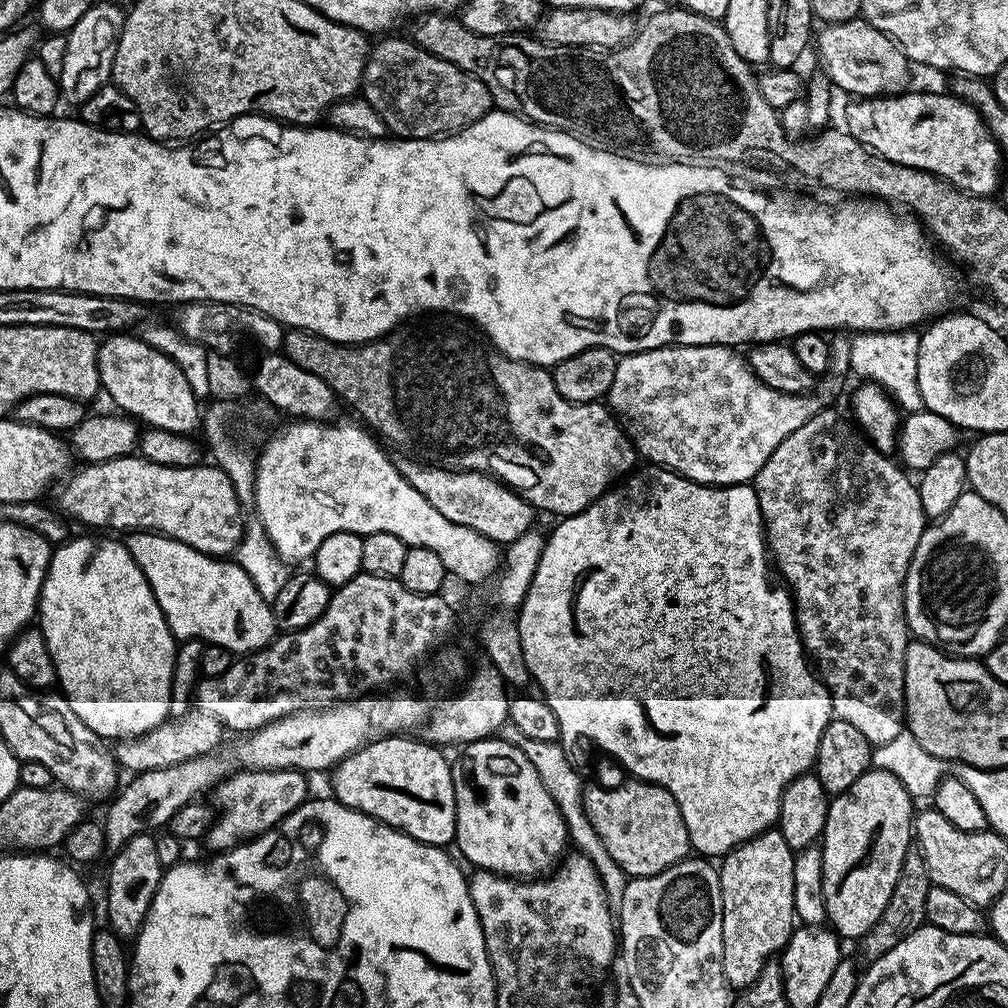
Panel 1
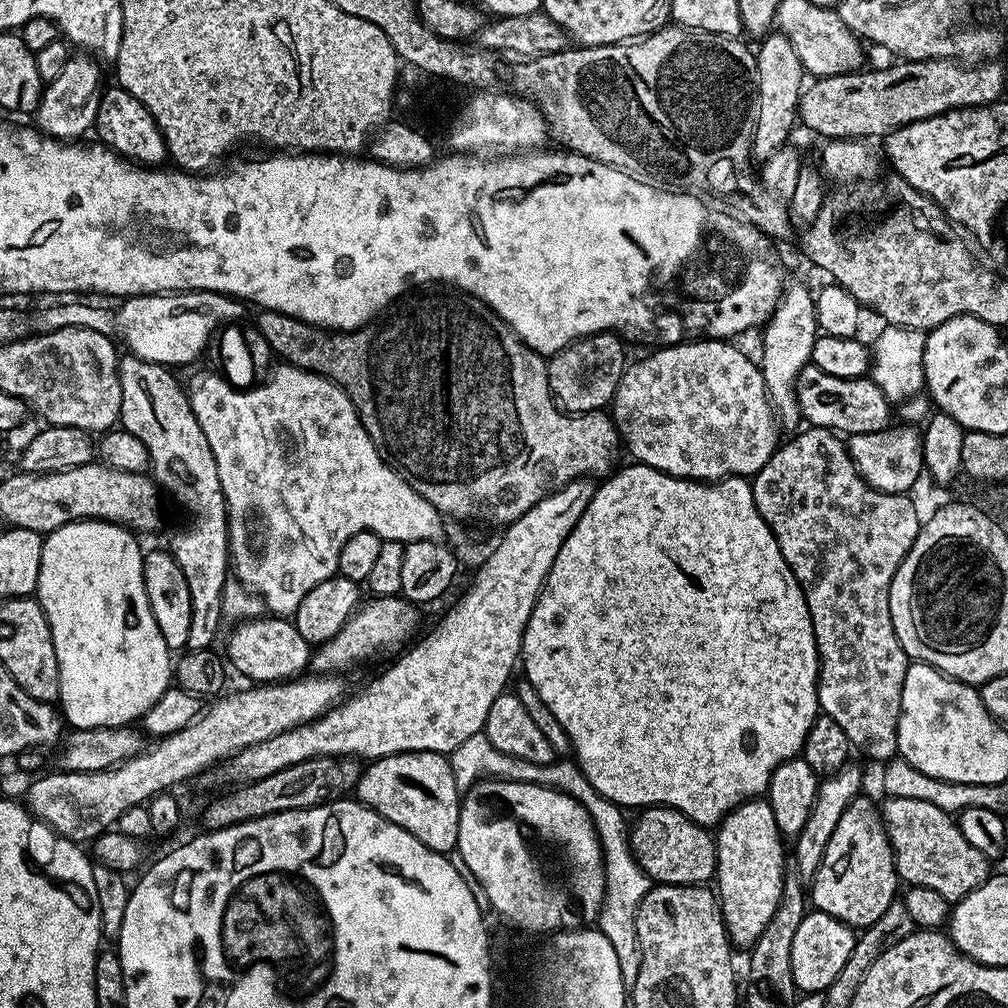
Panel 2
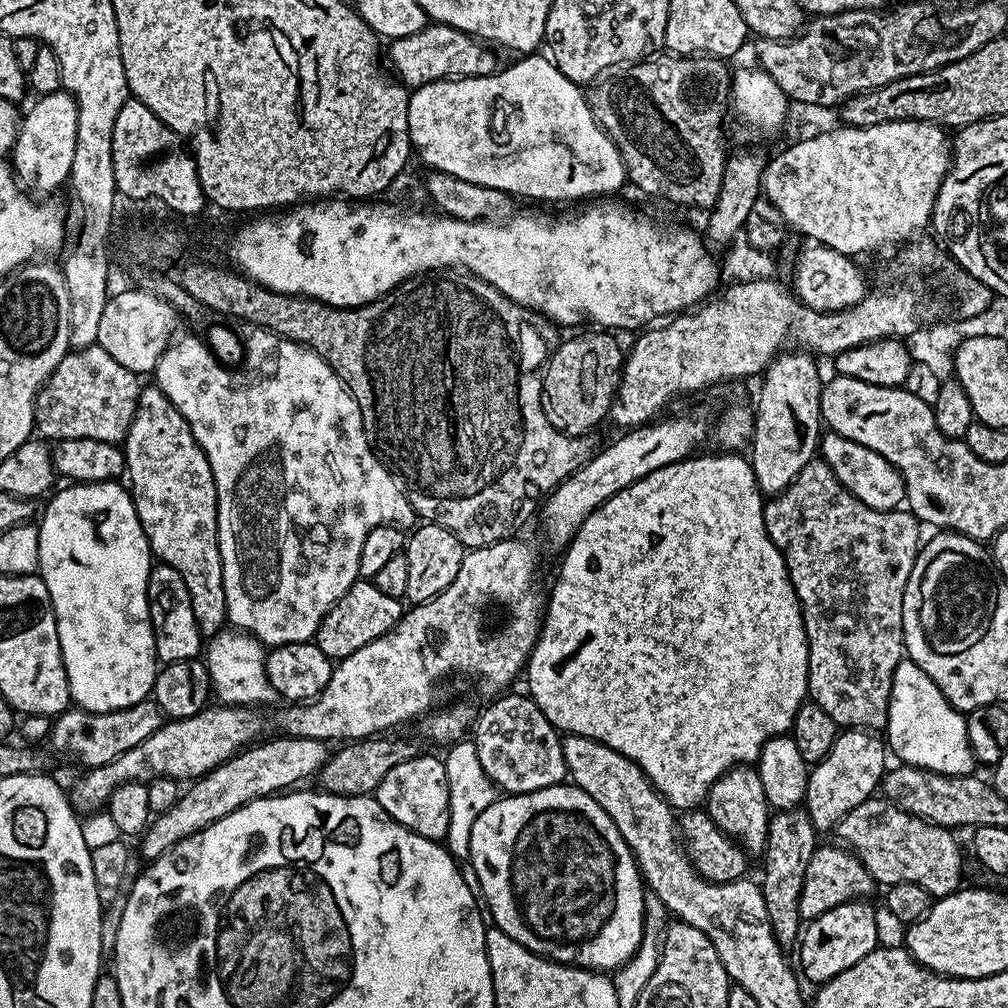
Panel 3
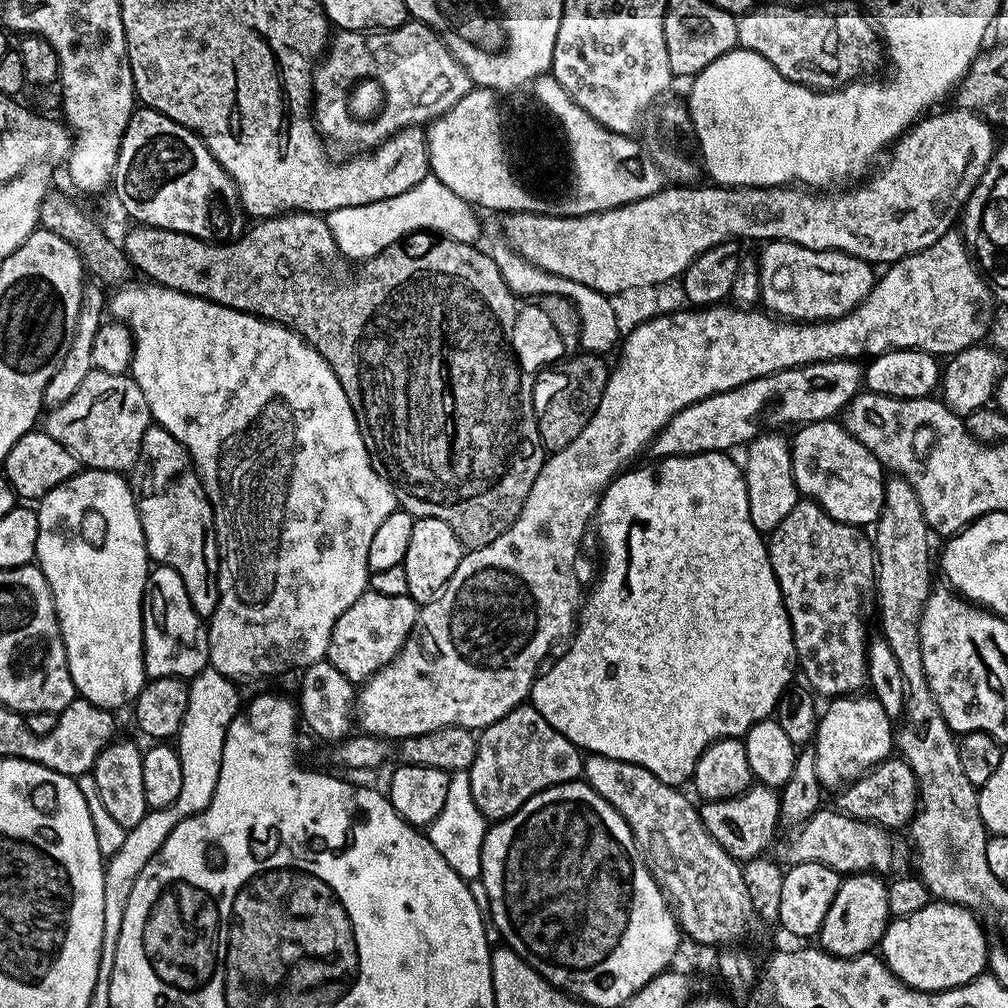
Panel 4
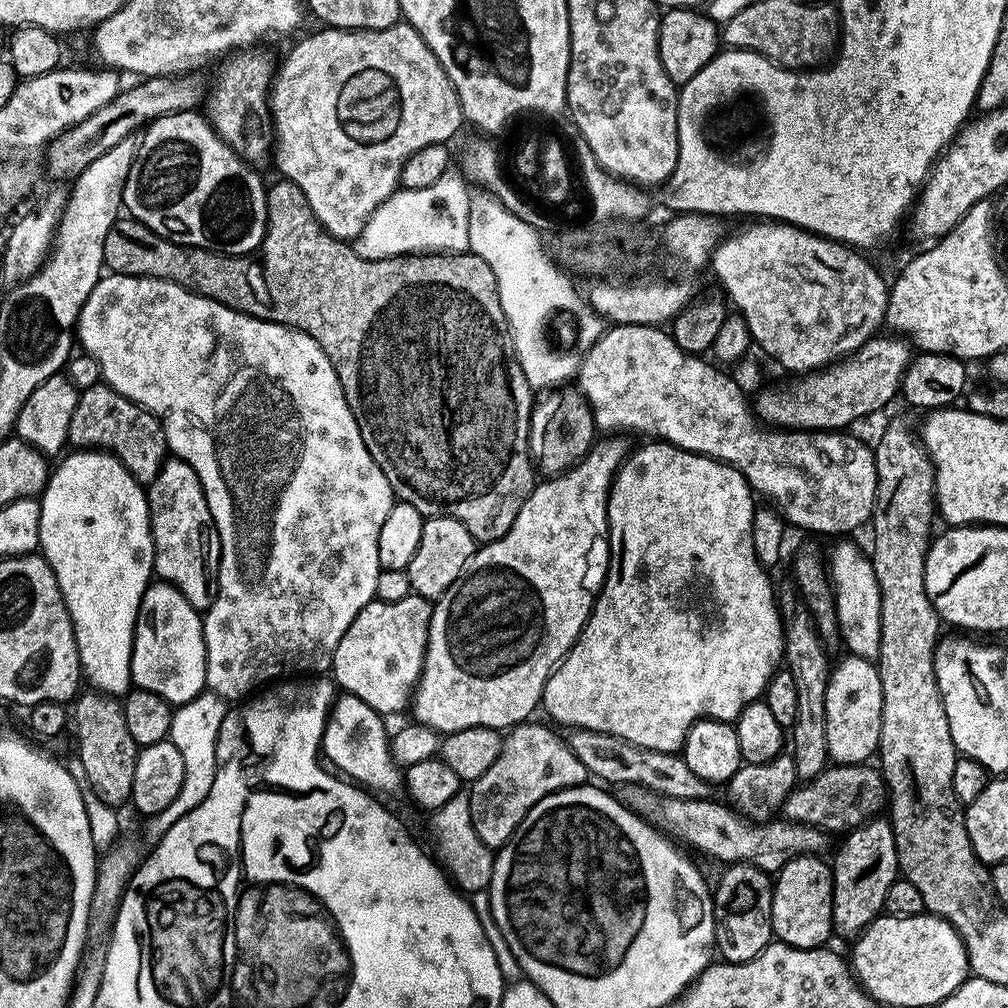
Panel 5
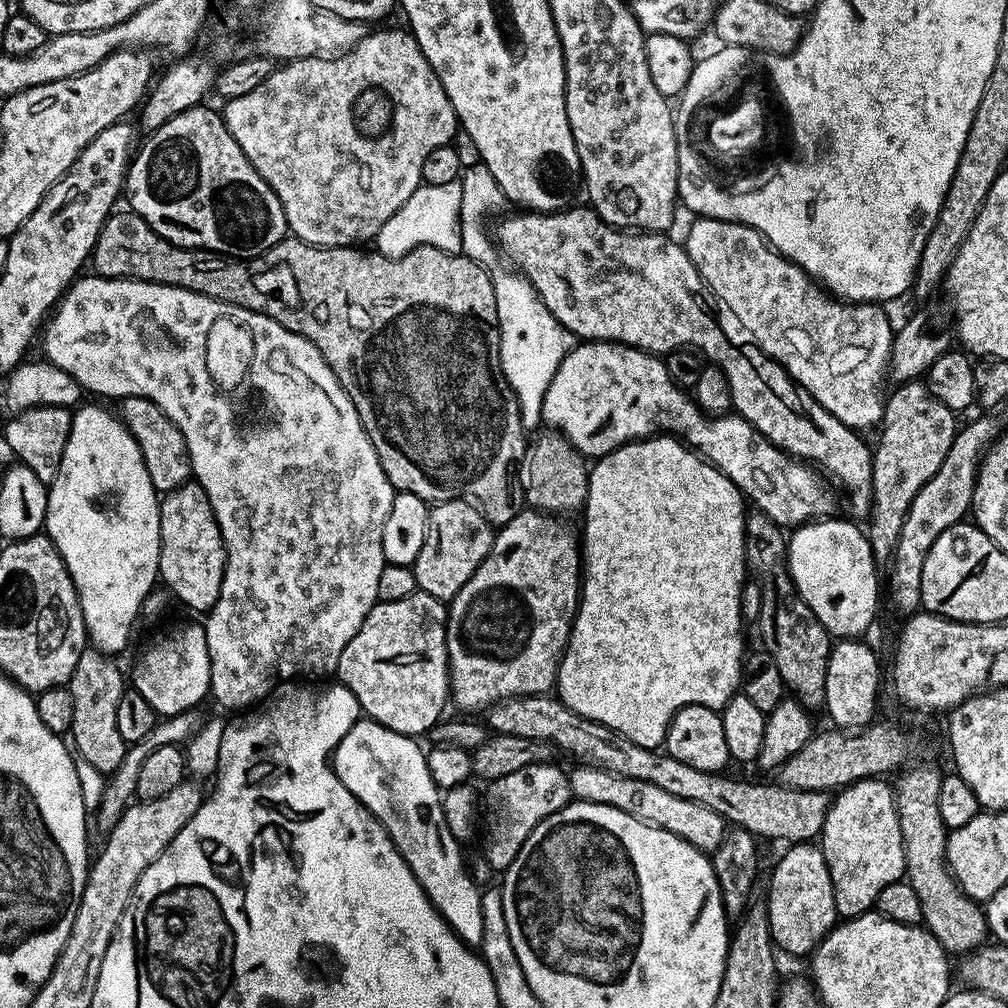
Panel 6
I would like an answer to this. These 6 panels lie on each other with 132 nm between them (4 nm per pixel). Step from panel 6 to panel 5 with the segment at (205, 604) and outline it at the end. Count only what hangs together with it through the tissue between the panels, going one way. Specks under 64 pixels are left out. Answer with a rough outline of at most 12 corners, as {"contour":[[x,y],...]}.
{"contour":[[198,474],[147,485],[152,566],[198,610],[220,592],[220,535]]}

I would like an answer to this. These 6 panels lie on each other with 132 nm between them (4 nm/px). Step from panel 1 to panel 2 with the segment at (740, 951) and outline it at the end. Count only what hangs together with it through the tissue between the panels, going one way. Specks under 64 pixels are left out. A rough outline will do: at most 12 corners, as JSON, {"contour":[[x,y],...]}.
{"contour":[[764,798],[715,829],[729,941],[750,950],[782,898],[786,840]]}

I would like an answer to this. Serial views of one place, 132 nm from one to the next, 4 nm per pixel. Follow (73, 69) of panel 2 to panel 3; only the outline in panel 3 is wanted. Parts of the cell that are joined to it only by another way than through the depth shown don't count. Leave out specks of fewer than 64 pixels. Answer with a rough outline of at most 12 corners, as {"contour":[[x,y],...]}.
{"contour":[[62,88],[21,119],[17,187],[52,192],[72,175],[78,112]]}

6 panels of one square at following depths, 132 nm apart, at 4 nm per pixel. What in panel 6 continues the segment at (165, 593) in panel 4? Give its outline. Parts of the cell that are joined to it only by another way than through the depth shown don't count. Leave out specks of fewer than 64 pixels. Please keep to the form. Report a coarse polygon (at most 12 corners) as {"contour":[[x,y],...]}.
{"contour":[[204,624],[172,628],[140,656],[131,687],[157,717],[210,692]]}

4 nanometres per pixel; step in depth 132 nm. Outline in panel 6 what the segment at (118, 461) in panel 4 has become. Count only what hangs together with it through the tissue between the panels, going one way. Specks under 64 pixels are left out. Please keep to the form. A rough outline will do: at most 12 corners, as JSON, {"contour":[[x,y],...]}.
{"contour":[[125,396],[118,415],[158,494],[189,483],[182,430],[153,400]]}

